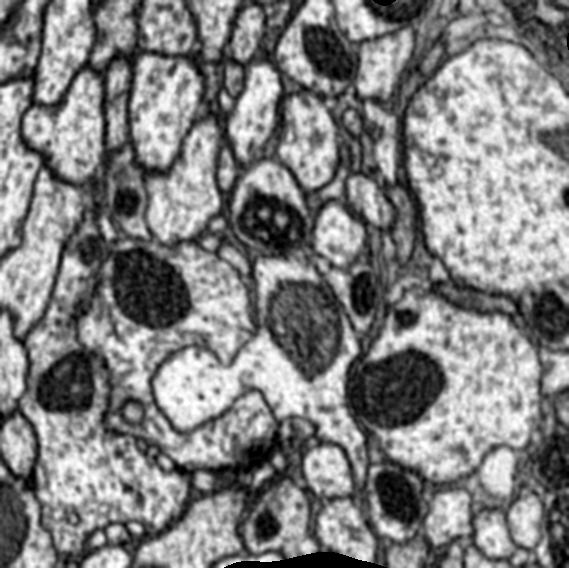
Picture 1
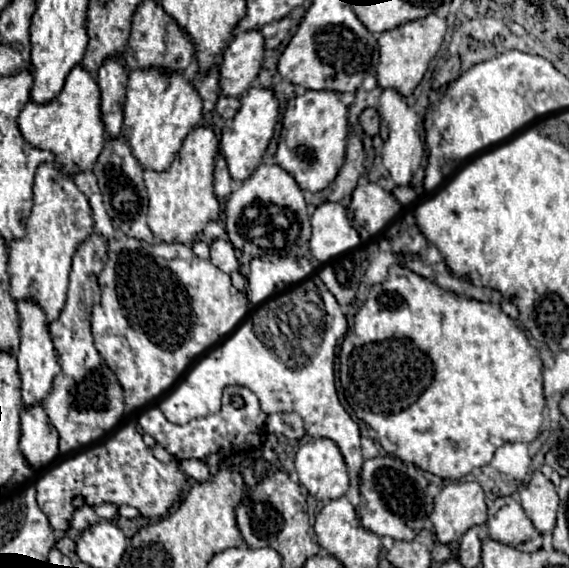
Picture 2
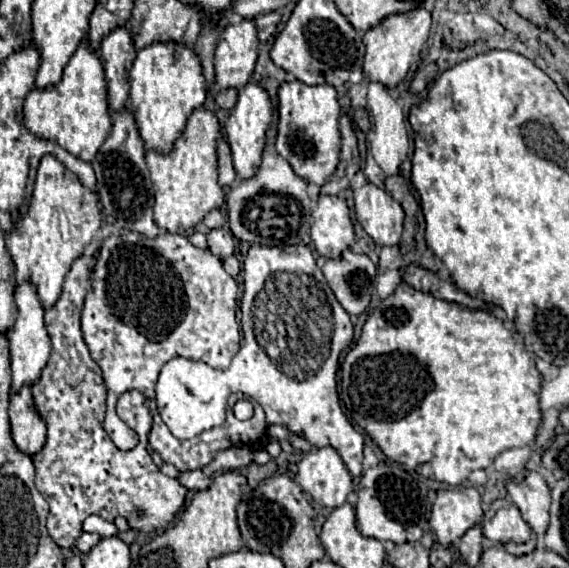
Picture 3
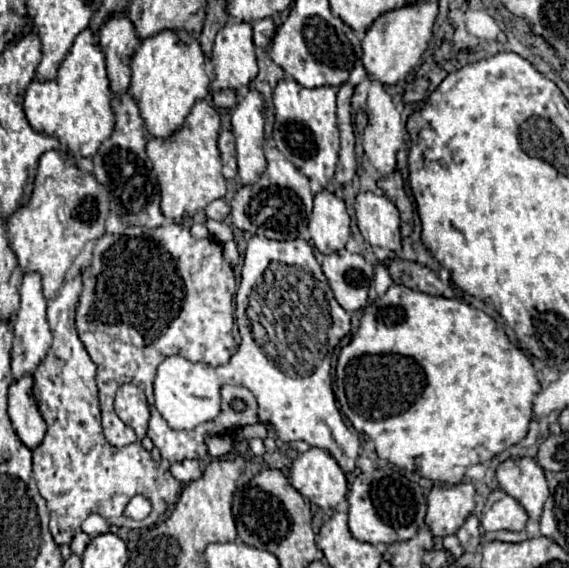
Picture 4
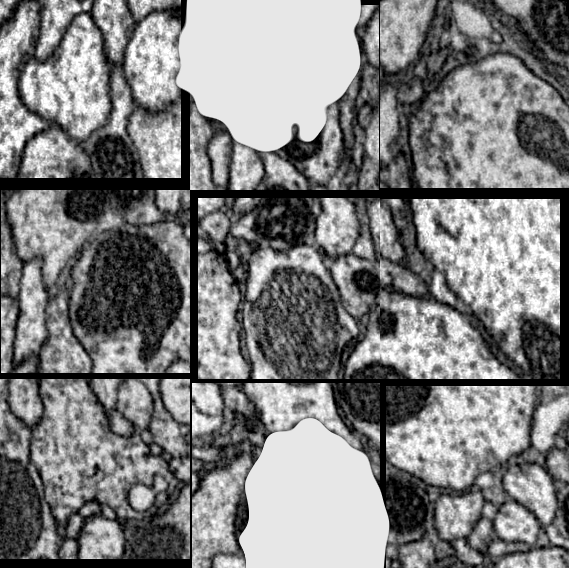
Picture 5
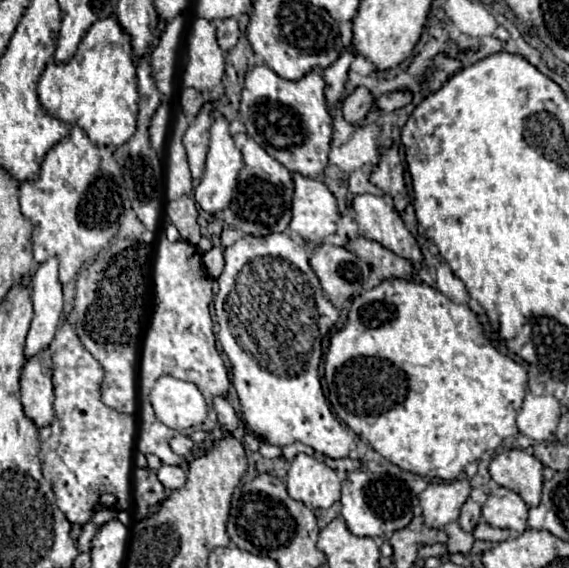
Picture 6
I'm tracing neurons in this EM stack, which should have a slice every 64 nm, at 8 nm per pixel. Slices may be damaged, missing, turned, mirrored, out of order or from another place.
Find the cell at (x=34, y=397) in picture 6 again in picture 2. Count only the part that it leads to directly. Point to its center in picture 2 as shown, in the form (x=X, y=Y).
(x=40, y=442)

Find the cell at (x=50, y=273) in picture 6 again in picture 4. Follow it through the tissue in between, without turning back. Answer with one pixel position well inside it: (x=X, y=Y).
(x=32, y=337)

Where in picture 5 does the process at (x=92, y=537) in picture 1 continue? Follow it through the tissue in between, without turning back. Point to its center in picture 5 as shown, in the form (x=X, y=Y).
(x=74, y=526)

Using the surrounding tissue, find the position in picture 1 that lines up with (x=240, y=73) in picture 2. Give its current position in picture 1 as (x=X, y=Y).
(x=242, y=48)

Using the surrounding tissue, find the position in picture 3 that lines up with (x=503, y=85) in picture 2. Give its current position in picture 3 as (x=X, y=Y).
(x=484, y=80)

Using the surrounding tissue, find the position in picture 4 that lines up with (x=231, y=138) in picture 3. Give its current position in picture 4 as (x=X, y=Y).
(x=235, y=134)

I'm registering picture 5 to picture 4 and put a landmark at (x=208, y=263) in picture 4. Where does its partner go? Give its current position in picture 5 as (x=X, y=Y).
(x=213, y=279)

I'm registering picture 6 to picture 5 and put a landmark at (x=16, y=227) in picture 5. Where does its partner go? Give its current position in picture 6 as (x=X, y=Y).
(x=31, y=235)

